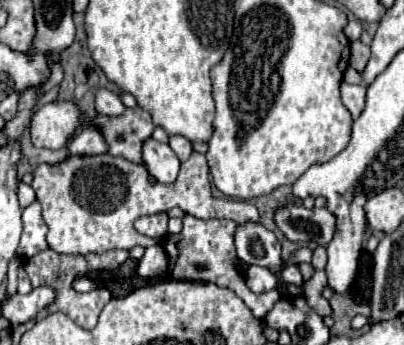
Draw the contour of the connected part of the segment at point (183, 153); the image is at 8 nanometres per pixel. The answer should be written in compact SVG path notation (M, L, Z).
M172 135L168 145L170 145L172 151L178 155L180 161L182 161L182 159L188 159L190 153L192 153L192 143L190 143L186 137L182 137L182 135Z

